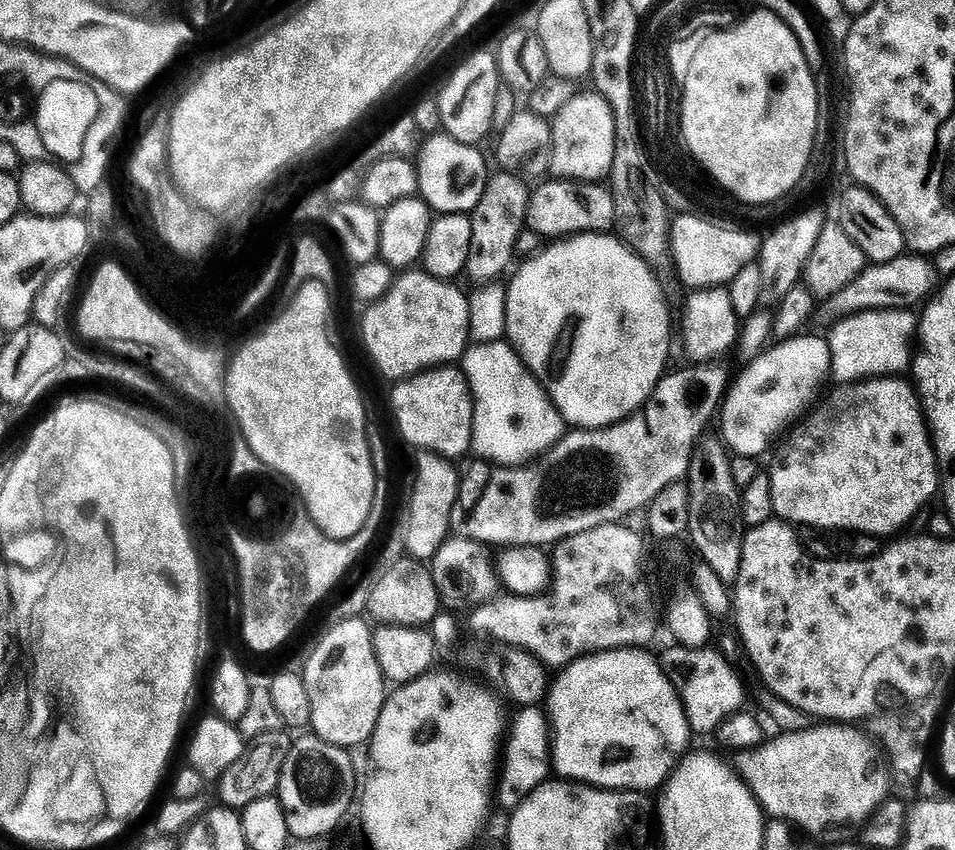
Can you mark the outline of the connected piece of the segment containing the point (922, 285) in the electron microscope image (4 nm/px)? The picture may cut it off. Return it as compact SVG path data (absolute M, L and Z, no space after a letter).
M905 254L899 256L894 262L885 264L872 264L859 272L838 294L834 294L830 301L833 317L843 318L854 312L870 312L873 310L898 310L910 308L924 298L931 295L932 270L925 261L925 257L916 254Z

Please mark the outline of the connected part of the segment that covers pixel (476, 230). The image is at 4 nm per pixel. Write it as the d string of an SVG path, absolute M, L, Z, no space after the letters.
M501 171L500 176L493 175L488 182L488 189L478 206L470 214L472 222L472 245L466 276L473 280L476 286L491 285L499 281L499 276L511 269L512 255L516 252L516 239L526 228L528 215L529 185L524 185L518 175L511 171Z

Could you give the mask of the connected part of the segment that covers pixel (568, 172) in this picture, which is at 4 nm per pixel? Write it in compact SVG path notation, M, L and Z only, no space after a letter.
M597 92L582 94L568 101L558 112L551 123L550 160L551 175L557 179L573 182L595 183L605 179L612 170L613 158L618 154L616 123L614 122L609 104Z

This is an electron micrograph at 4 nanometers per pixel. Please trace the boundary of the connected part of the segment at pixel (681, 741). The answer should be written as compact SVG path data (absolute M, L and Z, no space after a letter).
M616 648L613 652L593 652L590 656L584 656L581 660L574 661L567 668L555 677L550 691L546 697L546 716L550 721L550 760L554 765L554 772L557 777L568 782L579 782L593 788L605 790L631 790L634 793L647 793L647 788L659 789L672 775L672 769L676 767L678 761L689 751L688 736L690 729L688 719L684 713L684 707L680 705L680 700L676 696L672 684L666 678L666 674L661 671L657 657L651 656L651 651L642 648Z

